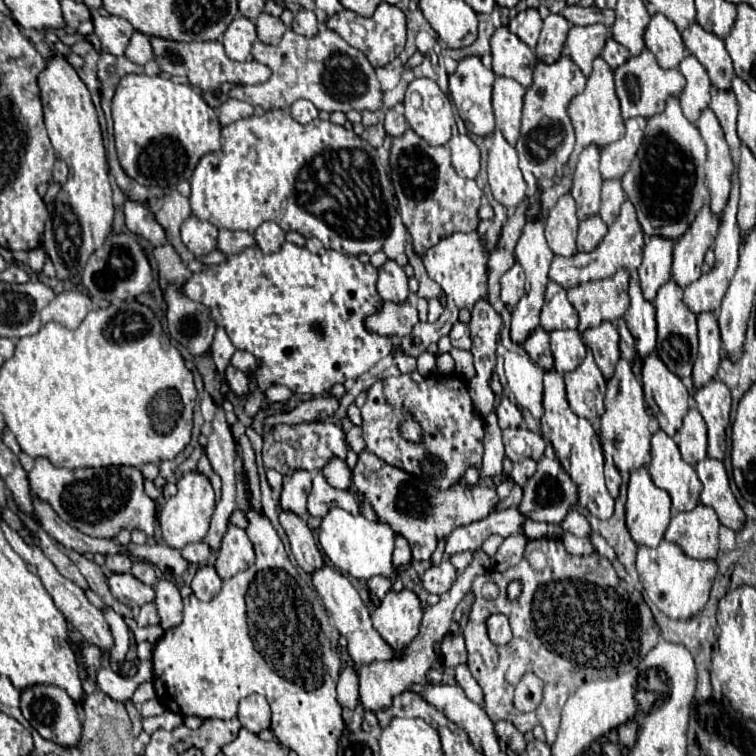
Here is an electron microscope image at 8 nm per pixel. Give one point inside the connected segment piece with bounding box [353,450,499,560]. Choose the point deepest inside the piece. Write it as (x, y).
(430, 511)

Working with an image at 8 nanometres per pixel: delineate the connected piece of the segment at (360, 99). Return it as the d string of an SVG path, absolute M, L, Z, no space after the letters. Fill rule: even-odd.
M325 24L319 26L319 32L313 38L305 38L287 30L279 44L269 46L263 42L253 42L251 56L271 68L271 78L255 86L233 86L229 98L261 106L263 110L289 110L291 104L299 98L311 100L317 110L325 112L349 112L349 110L379 110L383 106L381 84L375 76L373 66L367 56L349 46L337 32L329 30Z

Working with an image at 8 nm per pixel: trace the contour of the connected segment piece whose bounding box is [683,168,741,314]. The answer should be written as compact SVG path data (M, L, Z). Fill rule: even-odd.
M737 168L733 170L733 188L731 188L731 196L729 196L729 204L723 212L723 218L721 218L721 226L719 226L719 232L717 232L717 240L715 240L715 266L701 274L699 280L695 280L693 284L689 284L683 292L683 302L685 306L693 312L693 314L701 314L701 312L713 312L717 314L717 308L721 306L721 300L727 292L727 286L737 270L737 264L739 264L739 246L741 246L741 234L739 234L739 228L737 228L737 220L735 220L735 214L737 214Z

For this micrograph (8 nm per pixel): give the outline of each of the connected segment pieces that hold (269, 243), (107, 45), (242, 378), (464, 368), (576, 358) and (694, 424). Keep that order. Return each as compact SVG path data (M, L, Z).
M263 222L255 234L253 234L257 246L265 252L265 254L271 254L271 252L277 252L281 248L281 244L285 242L285 232L273 224L273 222Z
M93 14L93 24L95 24L95 34L101 40L101 50L109 52L113 56L121 56L125 52L125 46L129 44L131 34L135 28L119 16L101 16Z
M231 364L225 368L225 378L227 378L231 390L233 390L237 396L245 396L245 394L249 392L249 388L247 388L247 376L245 376L241 370L233 368Z
M451 350L449 352L455 360L455 372L465 378L465 380L471 380L475 376L475 368L473 368L473 354L467 352L467 350Z
M557 330L551 334L551 350L555 358L555 370L559 374L575 370L585 358L585 344L577 330Z
M695 406L689 408L687 416L683 418L683 426L677 430L677 436L673 436L673 440L687 464L695 466L707 458L707 428Z

